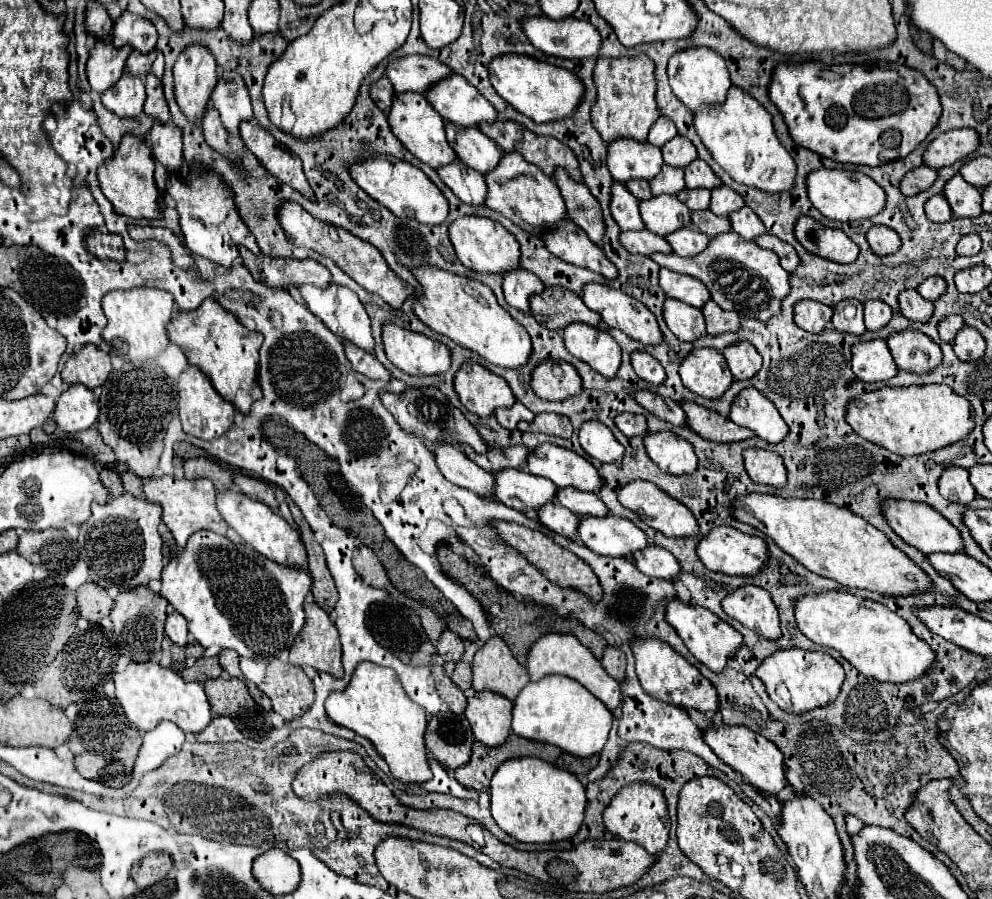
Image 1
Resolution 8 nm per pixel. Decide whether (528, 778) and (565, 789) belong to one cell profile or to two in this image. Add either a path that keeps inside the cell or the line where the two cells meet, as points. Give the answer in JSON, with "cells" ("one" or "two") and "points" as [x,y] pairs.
{"cells":"one","points":[[547,791]]}

